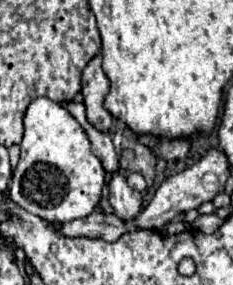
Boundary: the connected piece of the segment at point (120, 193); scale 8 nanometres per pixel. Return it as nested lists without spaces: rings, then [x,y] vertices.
[[[122,170],[110,178],[110,204],[122,220],[134,220],[134,216],[142,212],[142,194],[126,184]]]

